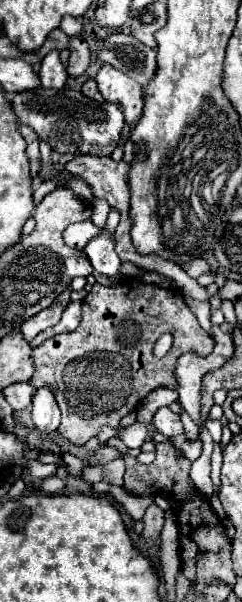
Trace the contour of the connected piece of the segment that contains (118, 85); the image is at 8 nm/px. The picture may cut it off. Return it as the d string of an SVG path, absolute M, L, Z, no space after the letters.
M103 65L95 77L99 93L105 101L119 105L129 125L137 123L143 111L143 89L137 81L127 77L123 71Z

